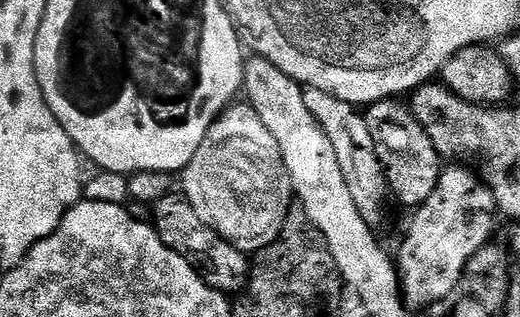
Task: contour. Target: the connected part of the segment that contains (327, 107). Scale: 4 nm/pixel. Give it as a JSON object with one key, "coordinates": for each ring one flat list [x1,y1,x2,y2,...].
{"coordinates":[[306,88,303,103,307,103,307,111,311,111,323,131,327,131,327,139,331,139,331,148,339,158,339,171,343,171,343,179,347,179,347,187,351,191,351,199,355,199,355,207,359,207,359,215,363,215,368,225,380,227,385,221,385,200,390,200,391,192,364,112,358,106,343,103,343,99,335,99,335,95,327,95,327,91,318,89]]}

